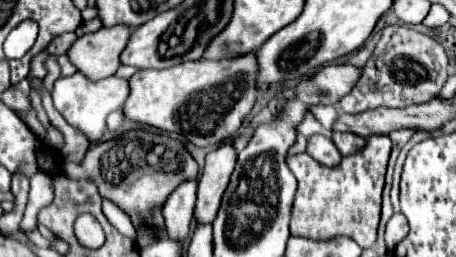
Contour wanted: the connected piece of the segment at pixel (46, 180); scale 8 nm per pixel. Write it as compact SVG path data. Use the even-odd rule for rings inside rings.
M36 174L30 178L30 200L26 206L26 216L22 220L22 232L24 230L32 230L36 228L36 214L40 208L48 206L54 198L54 190L52 190L52 180L46 174Z

